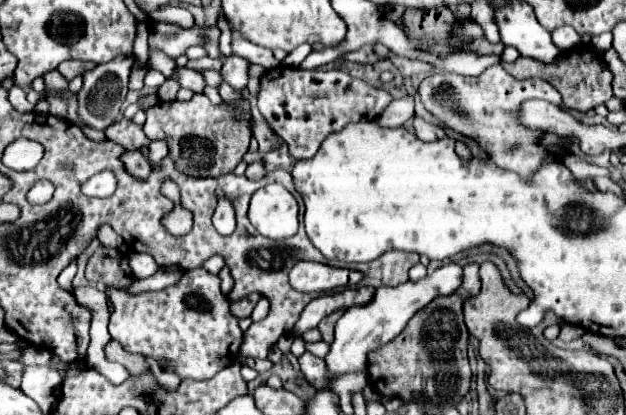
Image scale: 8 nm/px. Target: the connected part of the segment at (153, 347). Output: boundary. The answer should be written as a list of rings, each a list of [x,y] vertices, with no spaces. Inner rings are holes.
[[[204,268],[188,270],[178,284],[168,286],[158,292],[138,292],[128,294],[126,290],[118,288],[106,288],[106,298],[112,308],[110,312],[110,336],[112,340],[118,340],[124,350],[144,354],[154,358],[156,362],[166,360],[166,370],[178,374],[180,378],[190,380],[208,380],[216,376],[222,368],[230,366],[230,362],[236,360],[240,344],[242,344],[242,330],[238,326],[238,318],[230,312],[228,298],[220,292],[220,278],[206,272]]]

